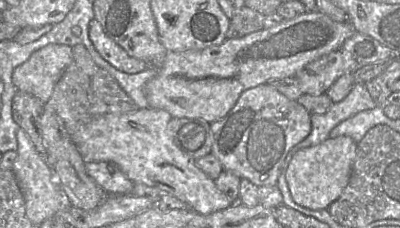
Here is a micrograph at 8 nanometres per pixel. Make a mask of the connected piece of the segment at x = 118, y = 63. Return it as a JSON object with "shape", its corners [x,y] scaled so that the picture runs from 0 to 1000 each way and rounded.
{"shape":[[[238,79],[223,105],[223,167],[253,250],[283,294],[320,325],[360,311],[373,285],[325,246],[303,202],[268,158]]]}

